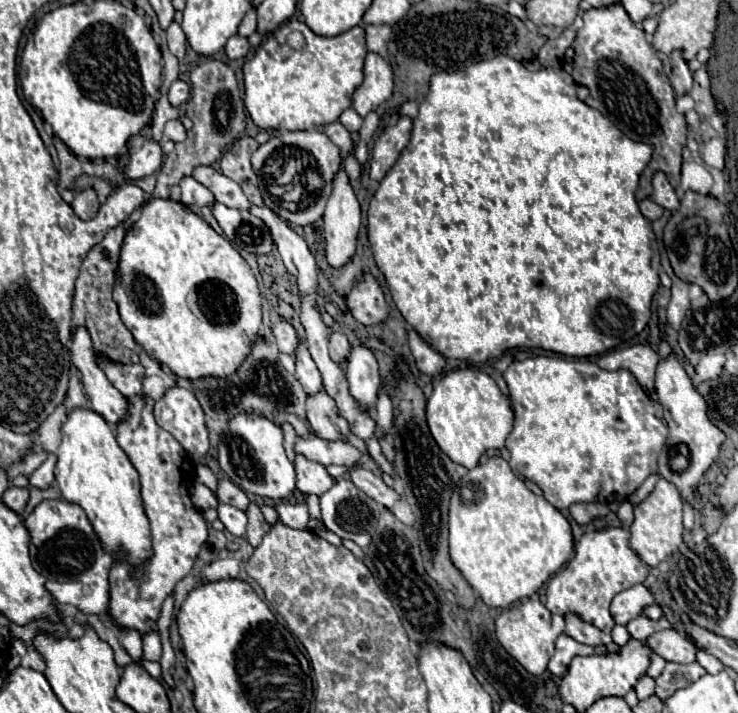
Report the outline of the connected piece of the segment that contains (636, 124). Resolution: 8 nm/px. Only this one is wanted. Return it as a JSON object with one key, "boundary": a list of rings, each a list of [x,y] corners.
{"boundary":[[[613,4],[607,8],[591,8],[583,12],[583,28],[579,28],[571,50],[573,50],[571,52],[573,68],[565,68],[565,70],[573,76],[577,84],[583,84],[589,88],[589,96],[585,104],[599,110],[625,136],[653,144],[653,158],[641,174],[635,198],[643,200],[653,194],[651,180],[655,172],[665,172],[669,184],[677,188],[681,182],[681,150],[687,144],[687,122],[685,122],[685,116],[675,110],[675,92],[667,80],[667,74],[663,72],[663,64],[657,58],[655,48],[645,40],[645,32],[633,24],[633,20],[629,18],[629,14],[621,4]]]}

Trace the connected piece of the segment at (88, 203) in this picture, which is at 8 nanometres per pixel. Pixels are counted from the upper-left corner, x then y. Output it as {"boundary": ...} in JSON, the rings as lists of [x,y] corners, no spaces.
{"boundary":[[[87,188],[83,192],[79,192],[73,200],[73,212],[81,218],[81,220],[91,220],[97,210],[99,210],[99,200],[97,200],[97,192],[93,188]]]}

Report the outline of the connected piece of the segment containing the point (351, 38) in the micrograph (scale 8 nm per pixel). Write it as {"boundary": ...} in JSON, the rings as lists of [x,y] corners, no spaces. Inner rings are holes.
{"boundary":[[[291,18],[275,32],[267,34],[251,60],[245,62],[245,108],[253,122],[263,130],[275,130],[279,126],[281,130],[313,130],[331,124],[351,108],[355,86],[363,82],[365,54],[367,46],[361,26],[325,38],[313,34],[299,18]],[[291,30],[303,32],[303,48],[295,50],[287,44],[287,34]]]}

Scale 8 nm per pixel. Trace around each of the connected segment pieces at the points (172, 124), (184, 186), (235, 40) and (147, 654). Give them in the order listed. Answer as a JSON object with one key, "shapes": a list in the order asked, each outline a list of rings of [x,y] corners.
{"shapes":[[[[179,118],[177,120],[169,120],[165,124],[165,136],[169,140],[173,140],[173,142],[183,142],[185,140],[185,128],[183,128],[183,124],[181,124]]],[[[187,176],[179,182],[181,188],[181,204],[187,208],[201,208],[201,206],[211,206],[215,202],[213,194],[199,184],[193,176]]],[[[239,34],[231,36],[231,38],[227,40],[227,44],[225,44],[225,52],[227,52],[227,56],[229,56],[231,60],[245,58],[245,56],[249,54],[249,50],[251,50],[251,46],[249,46],[247,38],[245,38],[245,36],[239,36]]],[[[149,632],[143,636],[143,656],[141,658],[153,660],[153,662],[161,660],[161,642],[159,642],[157,632]]]]}

